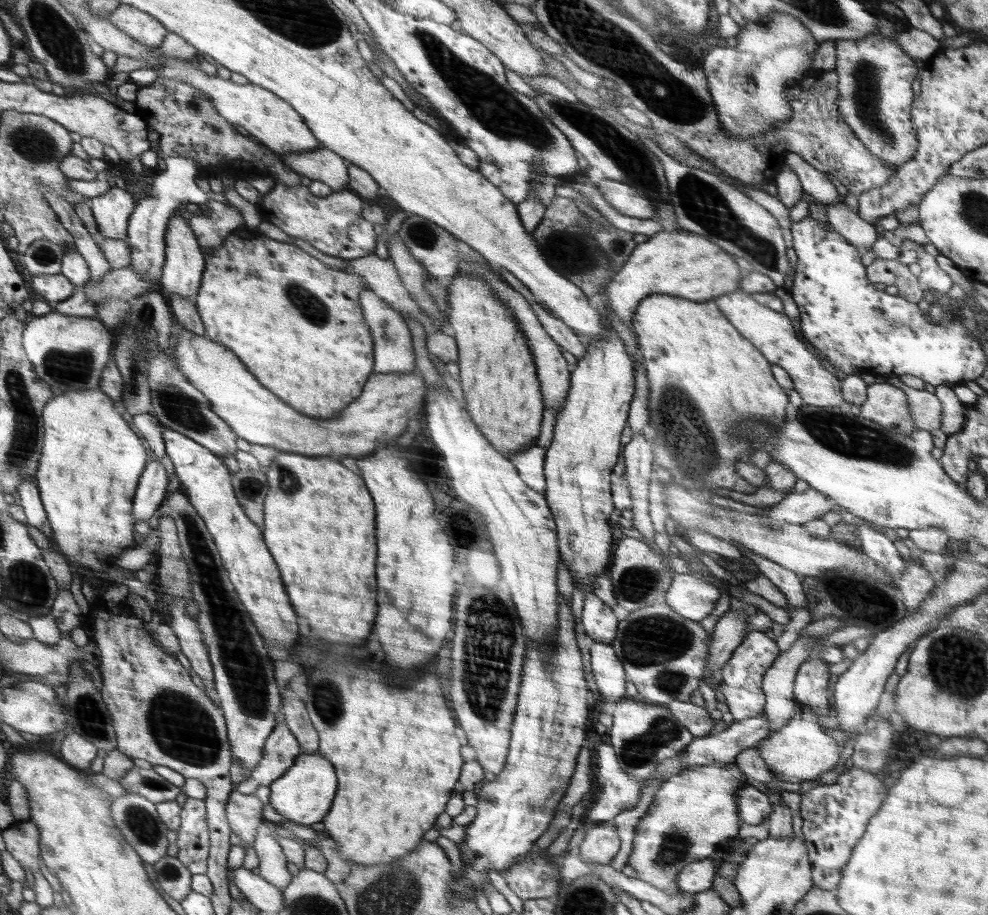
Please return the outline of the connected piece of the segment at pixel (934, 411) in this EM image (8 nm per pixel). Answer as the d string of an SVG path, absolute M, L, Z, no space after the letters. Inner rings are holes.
M901 385L902 392L909 398L909 407L913 412L915 425L920 430L938 430L942 424L942 404L932 393L931 388L914 390Z

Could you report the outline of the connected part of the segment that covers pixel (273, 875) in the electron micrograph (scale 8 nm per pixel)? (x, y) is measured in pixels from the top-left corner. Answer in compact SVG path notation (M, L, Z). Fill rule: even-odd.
M260 816L260 823L258 823L252 845L260 862L258 877L264 877L269 884L284 889L289 887L293 876L287 868L288 858L281 846L278 845L278 840L274 838L273 830L269 825L270 822Z

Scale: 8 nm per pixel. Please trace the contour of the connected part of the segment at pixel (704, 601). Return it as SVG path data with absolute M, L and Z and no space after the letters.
M674 573L673 582L664 596L664 603L684 618L693 621L709 621L712 610L720 598L714 585L690 573Z

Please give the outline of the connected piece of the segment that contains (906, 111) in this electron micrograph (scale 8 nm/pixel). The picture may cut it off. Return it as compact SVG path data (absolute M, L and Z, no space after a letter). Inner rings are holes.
M880 9L881 26L864 39L835 40L838 81L837 109L856 138L886 166L901 167L917 154L919 146L914 127L912 80L918 68L912 57L897 43L895 34L904 32L909 24Z

